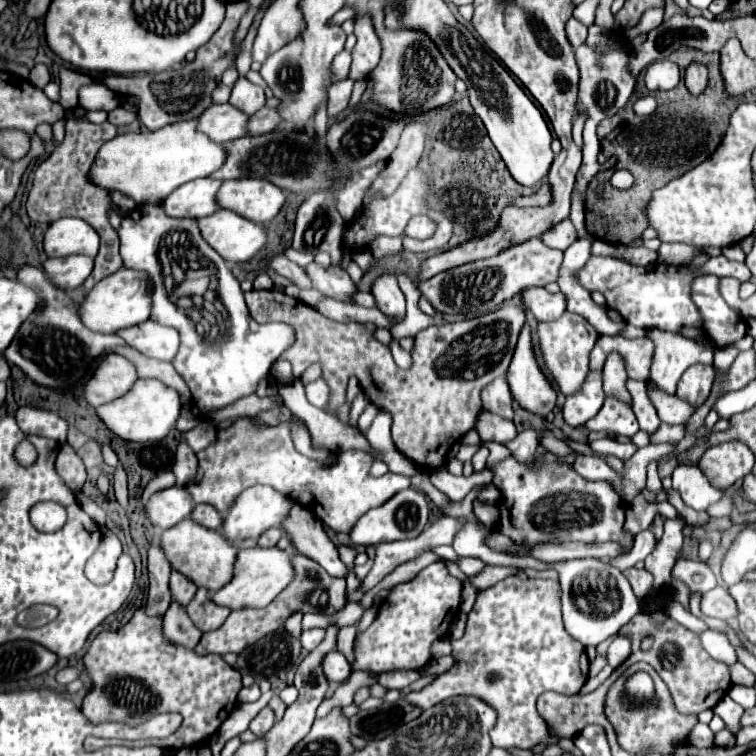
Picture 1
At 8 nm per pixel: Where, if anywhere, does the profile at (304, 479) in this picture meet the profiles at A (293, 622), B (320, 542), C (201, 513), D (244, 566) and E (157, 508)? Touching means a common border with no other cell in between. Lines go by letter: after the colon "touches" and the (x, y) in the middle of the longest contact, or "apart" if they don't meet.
A: apart
B: touches (313, 513)
C: touches (213, 506)
D: apart
E: touches (190, 495)

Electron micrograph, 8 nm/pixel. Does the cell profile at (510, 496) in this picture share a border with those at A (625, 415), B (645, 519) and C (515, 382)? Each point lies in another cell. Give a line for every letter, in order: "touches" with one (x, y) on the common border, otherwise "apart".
A: apart
B: touches (624, 522)
C: apart

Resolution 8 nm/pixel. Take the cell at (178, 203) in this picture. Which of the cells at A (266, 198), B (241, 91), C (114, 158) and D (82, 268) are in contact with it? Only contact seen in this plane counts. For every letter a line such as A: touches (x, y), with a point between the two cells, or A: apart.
A: touches (217, 193)
B: apart
C: touches (183, 184)
D: apart

